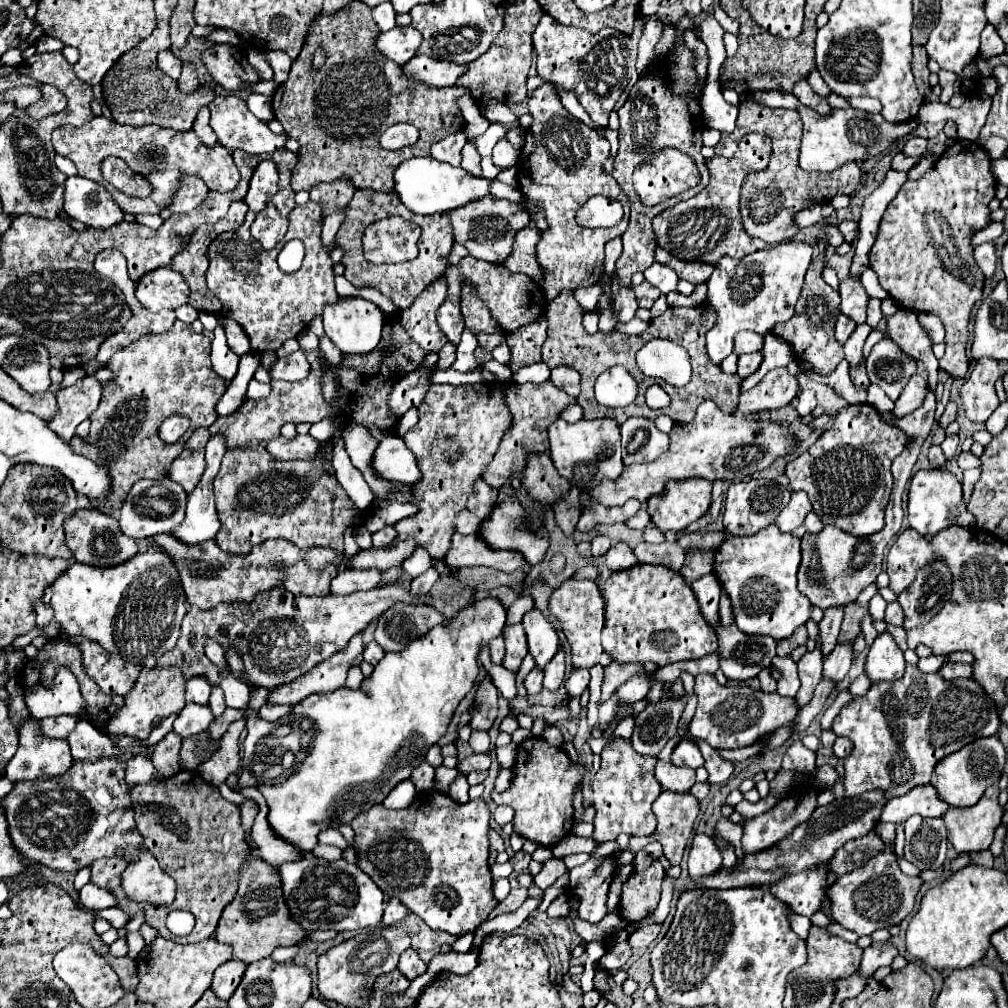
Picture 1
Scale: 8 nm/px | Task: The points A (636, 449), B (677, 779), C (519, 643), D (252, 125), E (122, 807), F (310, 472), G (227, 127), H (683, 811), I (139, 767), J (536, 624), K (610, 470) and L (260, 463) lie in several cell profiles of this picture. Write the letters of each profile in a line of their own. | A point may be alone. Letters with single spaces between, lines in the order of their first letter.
A
B
C
D G
E
F L
H
I
J
K

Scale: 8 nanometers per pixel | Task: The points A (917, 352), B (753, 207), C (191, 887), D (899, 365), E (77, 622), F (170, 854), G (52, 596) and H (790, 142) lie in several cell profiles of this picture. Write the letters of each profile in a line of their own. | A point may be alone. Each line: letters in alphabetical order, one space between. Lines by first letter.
A
B H
C F
D
E G

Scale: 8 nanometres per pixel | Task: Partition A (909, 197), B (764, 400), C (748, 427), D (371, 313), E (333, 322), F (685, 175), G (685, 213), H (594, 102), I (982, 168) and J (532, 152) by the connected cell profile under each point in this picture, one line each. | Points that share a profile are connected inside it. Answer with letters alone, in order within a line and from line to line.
A I
B
C
D E
F
G
H
J

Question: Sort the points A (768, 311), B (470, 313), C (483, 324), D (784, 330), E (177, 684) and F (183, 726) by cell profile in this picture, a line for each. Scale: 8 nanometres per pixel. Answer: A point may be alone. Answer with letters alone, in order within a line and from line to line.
A
B C
D
E
F

